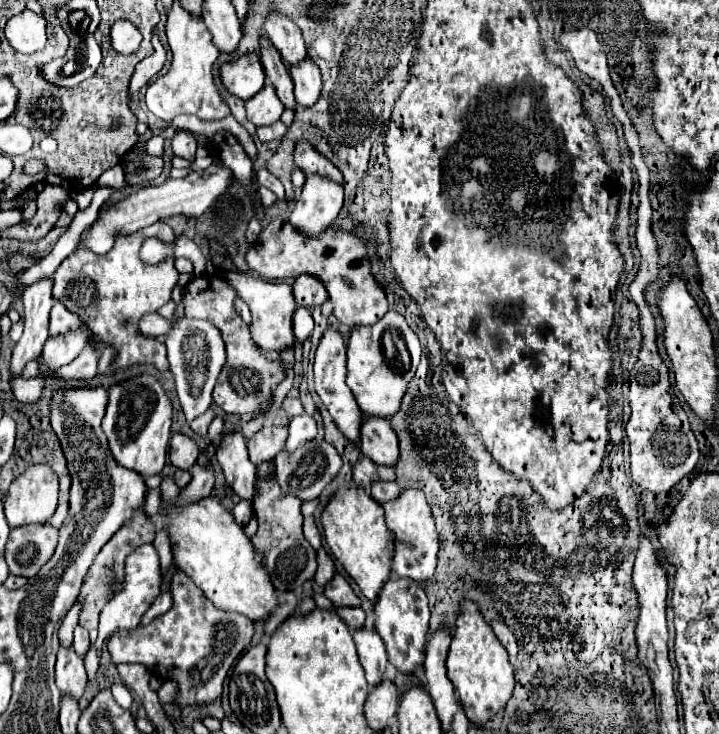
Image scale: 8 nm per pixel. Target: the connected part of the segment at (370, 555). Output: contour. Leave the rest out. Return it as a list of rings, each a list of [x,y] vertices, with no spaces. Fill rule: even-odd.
[[[342,487],[330,499],[322,513],[324,537],[334,557],[344,565],[346,573],[358,583],[362,595],[372,603],[378,599],[382,581],[390,577],[390,531],[384,523],[382,507],[360,487]]]

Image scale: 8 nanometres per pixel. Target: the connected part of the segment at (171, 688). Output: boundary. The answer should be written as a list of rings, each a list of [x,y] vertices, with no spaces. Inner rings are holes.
[[[166,681],[166,683],[160,687],[160,691],[158,691],[158,697],[160,697],[160,703],[162,703],[162,705],[164,705],[164,703],[172,703],[174,695],[176,695],[176,683],[174,683],[174,681]]]

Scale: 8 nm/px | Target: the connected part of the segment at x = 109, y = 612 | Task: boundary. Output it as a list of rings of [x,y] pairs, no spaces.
[[[146,543],[140,545],[138,549],[134,549],[128,559],[126,559],[126,583],[124,589],[120,593],[116,593],[104,607],[102,615],[100,615],[100,625],[98,625],[98,639],[96,639],[96,651],[98,655],[102,655],[102,647],[106,643],[106,639],[110,637],[110,633],[114,633],[116,629],[128,629],[128,627],[136,627],[140,623],[140,617],[144,615],[144,611],[152,605],[154,597],[160,593],[160,561],[158,561],[158,551],[154,549],[154,545]]]

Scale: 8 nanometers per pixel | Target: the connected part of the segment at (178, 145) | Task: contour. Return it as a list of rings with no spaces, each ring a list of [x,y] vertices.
[[[176,133],[172,139],[172,151],[174,151],[174,155],[178,155],[182,159],[194,161],[196,147],[198,147],[198,141],[190,133]]]

